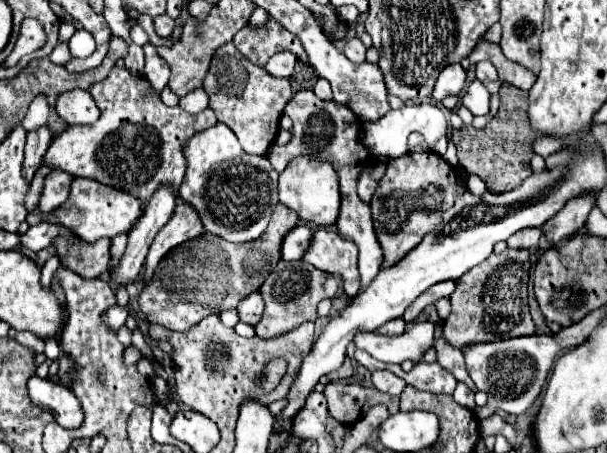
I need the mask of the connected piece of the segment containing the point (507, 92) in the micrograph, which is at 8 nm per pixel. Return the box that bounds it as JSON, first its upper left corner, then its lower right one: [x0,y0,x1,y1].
[453,83,539,193]

